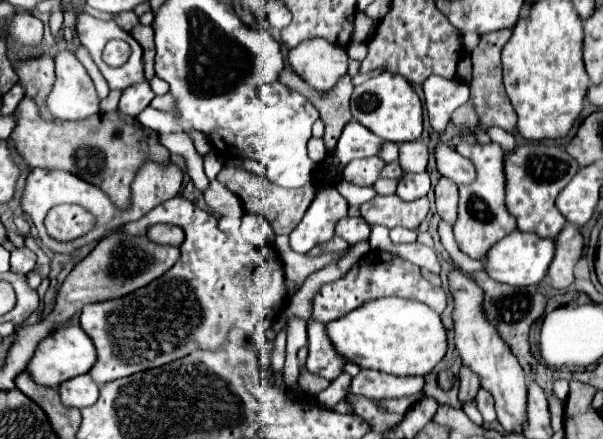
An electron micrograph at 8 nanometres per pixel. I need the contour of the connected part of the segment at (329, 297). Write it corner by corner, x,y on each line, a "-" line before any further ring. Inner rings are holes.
368,251
342,279
328,283
320,289
320,293
314,297
314,321
336,321
336,317
342,317
344,313
350,313
352,309
358,309
360,305
382,299
382,297
402,297
402,299
412,299
426,303
432,311
442,313
446,307
446,293
442,287
432,287
422,275
420,269
408,261
402,261
388,251

